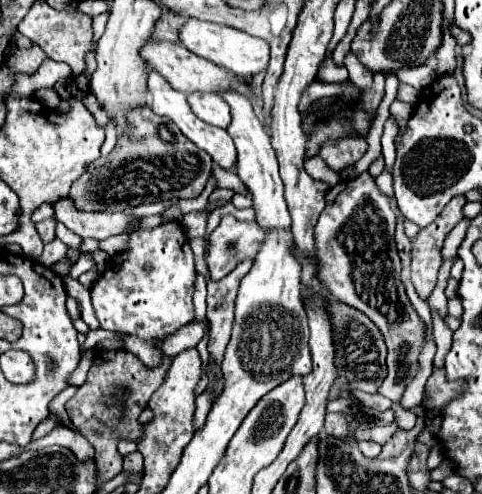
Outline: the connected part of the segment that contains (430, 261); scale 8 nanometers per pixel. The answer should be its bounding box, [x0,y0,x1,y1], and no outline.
[410,195,466,300]

